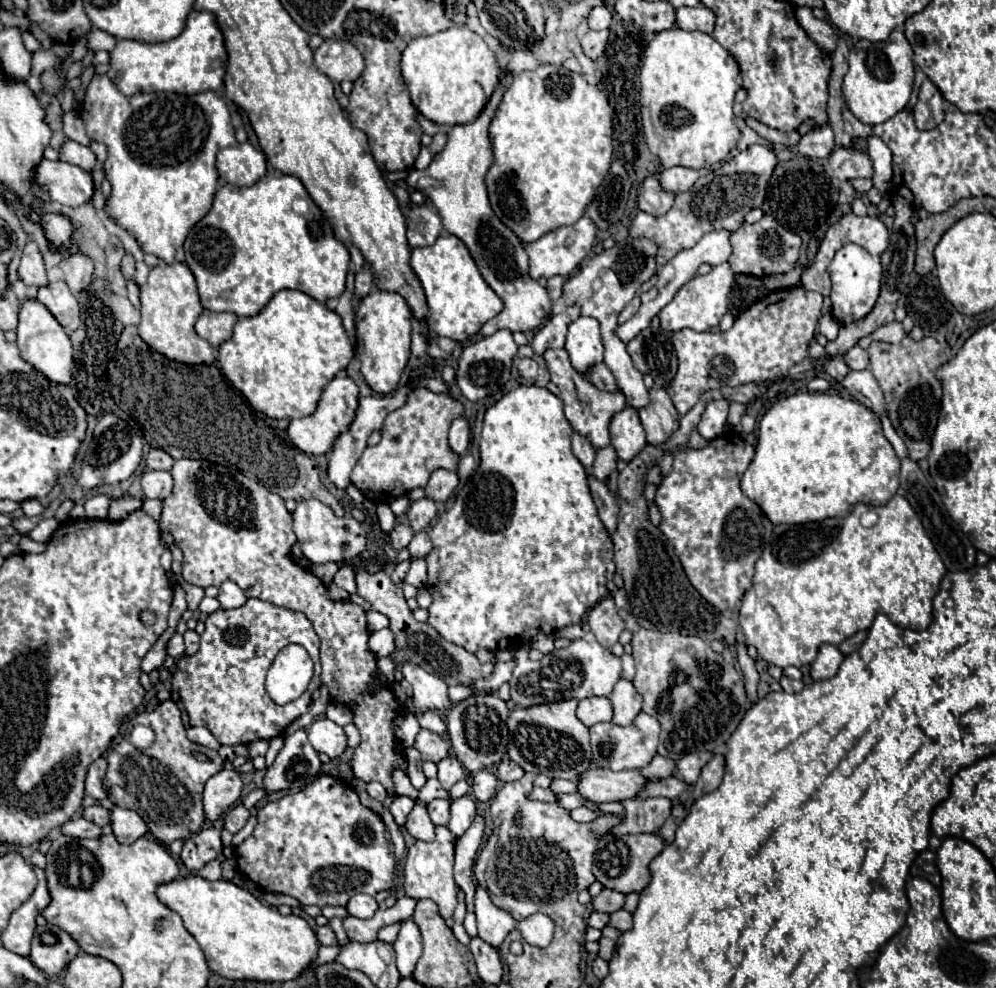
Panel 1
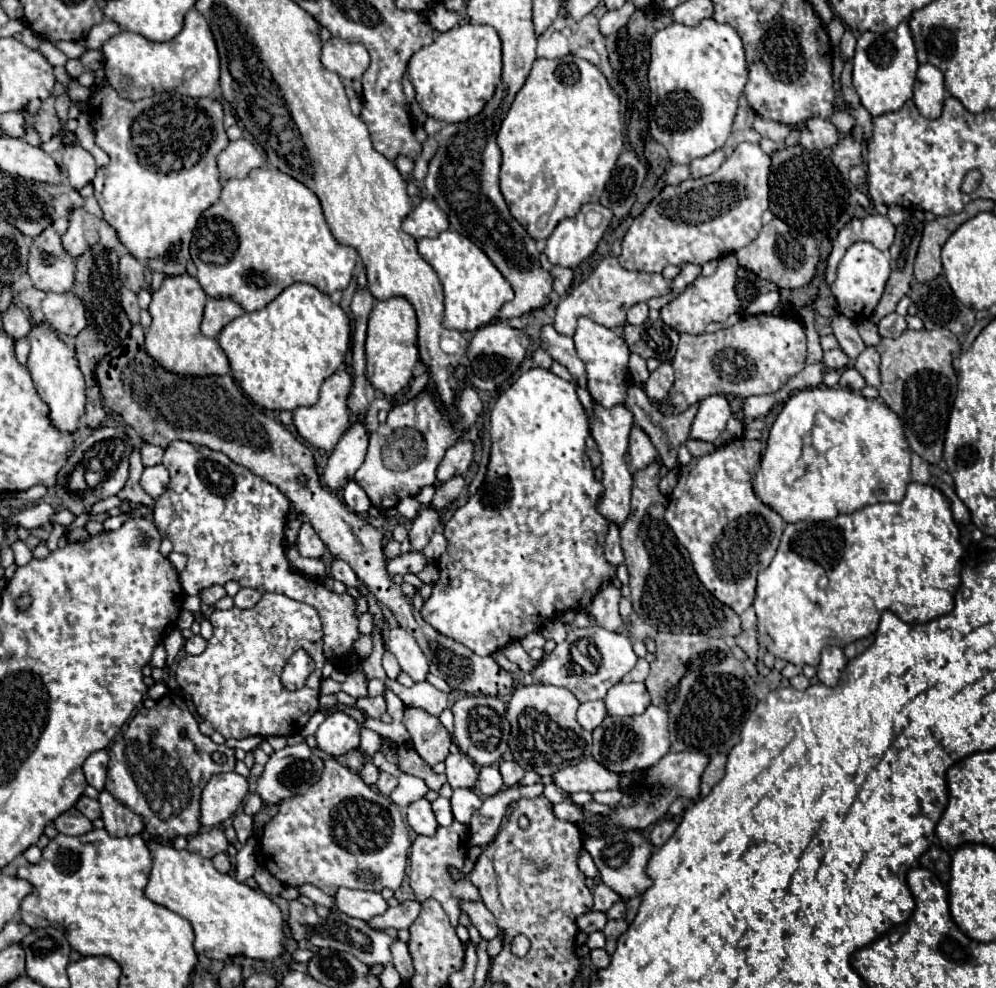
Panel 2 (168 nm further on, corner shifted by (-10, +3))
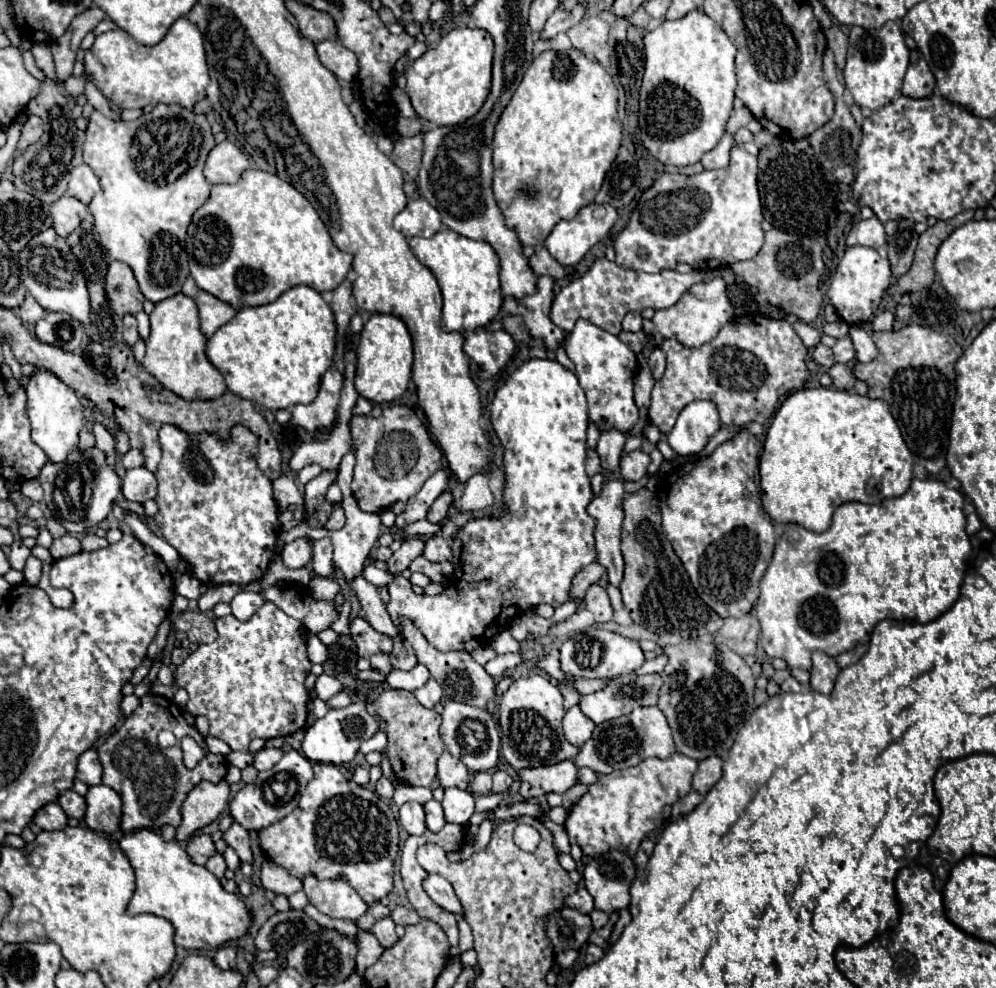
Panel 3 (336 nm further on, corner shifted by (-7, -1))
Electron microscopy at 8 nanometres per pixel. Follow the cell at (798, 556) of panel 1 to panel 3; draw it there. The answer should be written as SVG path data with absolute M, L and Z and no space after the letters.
M914 479L910 489L900 495L900 497L892 497L886 499L878 505L866 505L860 501L848 501L842 503L836 511L834 511L834 519L832 525L822 531L822 533L814 533L808 531L800 525L786 525L784 535L780 537L776 549L774 549L774 557L764 573L764 577L760 579L760 597L756 601L756 615L762 627L760 633L760 641L764 651L768 653L768 657L782 657L788 667L800 667L800 669L810 669L810 655L812 651L824 651L830 657L836 657L840 653L850 651L856 643L862 643L874 629L874 625L882 619L894 619L894 621L906 621L906 619L916 619L916 623L928 623L932 621L932 617L938 617L940 613L944 613L944 609L948 609L948 605L952 605L952 601L956 601L956 597L960 595L960 587L964 581L964 571L966 571L966 559L972 551L970 545L970 537L966 533L966 513L964 513L964 493L958 489L950 489L946 487L944 481L936 481L936 479Z

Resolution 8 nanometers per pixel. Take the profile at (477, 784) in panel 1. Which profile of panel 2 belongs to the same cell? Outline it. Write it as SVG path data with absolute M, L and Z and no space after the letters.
M497 765L481 767L481 771L479 771L479 779L477 779L477 785L479 785L479 791L481 791L485 797L497 795L499 791L503 791L503 789L505 789L505 785L503 785L503 779L501 779L501 773L499 773Z

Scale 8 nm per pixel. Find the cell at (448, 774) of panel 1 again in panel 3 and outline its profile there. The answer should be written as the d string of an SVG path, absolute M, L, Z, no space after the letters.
M444 751L438 759L438 779L440 779L442 787L466 789L470 783L470 775L468 775L468 769L464 767L464 763L460 759L452 757L448 751Z

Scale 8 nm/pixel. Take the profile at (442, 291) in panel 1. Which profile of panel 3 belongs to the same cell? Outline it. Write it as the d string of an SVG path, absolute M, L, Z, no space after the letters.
M442 229L432 237L412 237L408 243L418 261L434 273L442 289L444 331L458 331L458 333L474 331L478 327L484 327L496 317L496 313L502 307L502 291L498 275L500 263L496 261L496 253L488 243L460 237L452 229Z

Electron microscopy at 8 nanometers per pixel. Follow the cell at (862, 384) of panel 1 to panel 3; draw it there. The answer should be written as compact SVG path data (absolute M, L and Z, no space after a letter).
M852 325L850 331L848 331L848 337L854 345L854 351L856 351L856 359L862 361L862 363L868 363L876 357L876 345L872 341L872 335L866 333L862 329L862 325Z

